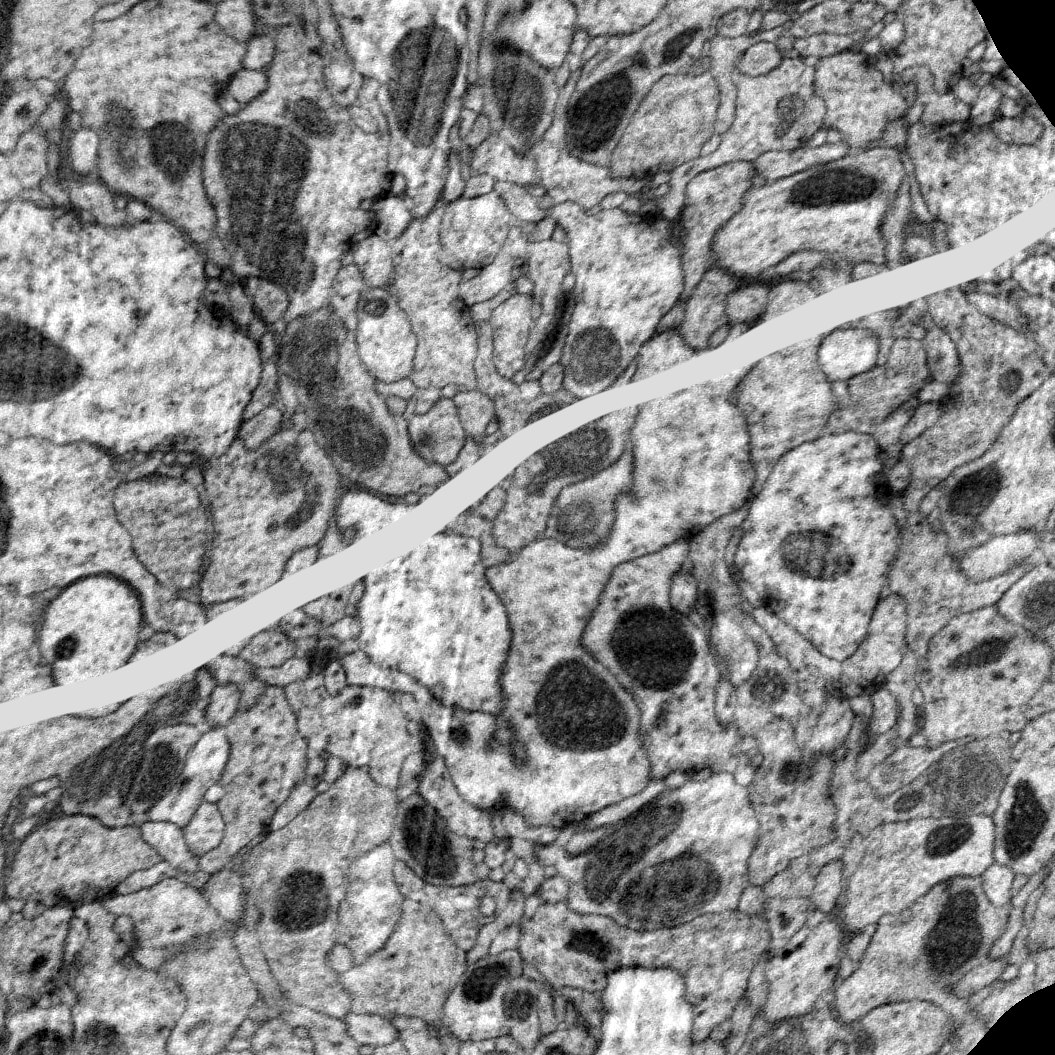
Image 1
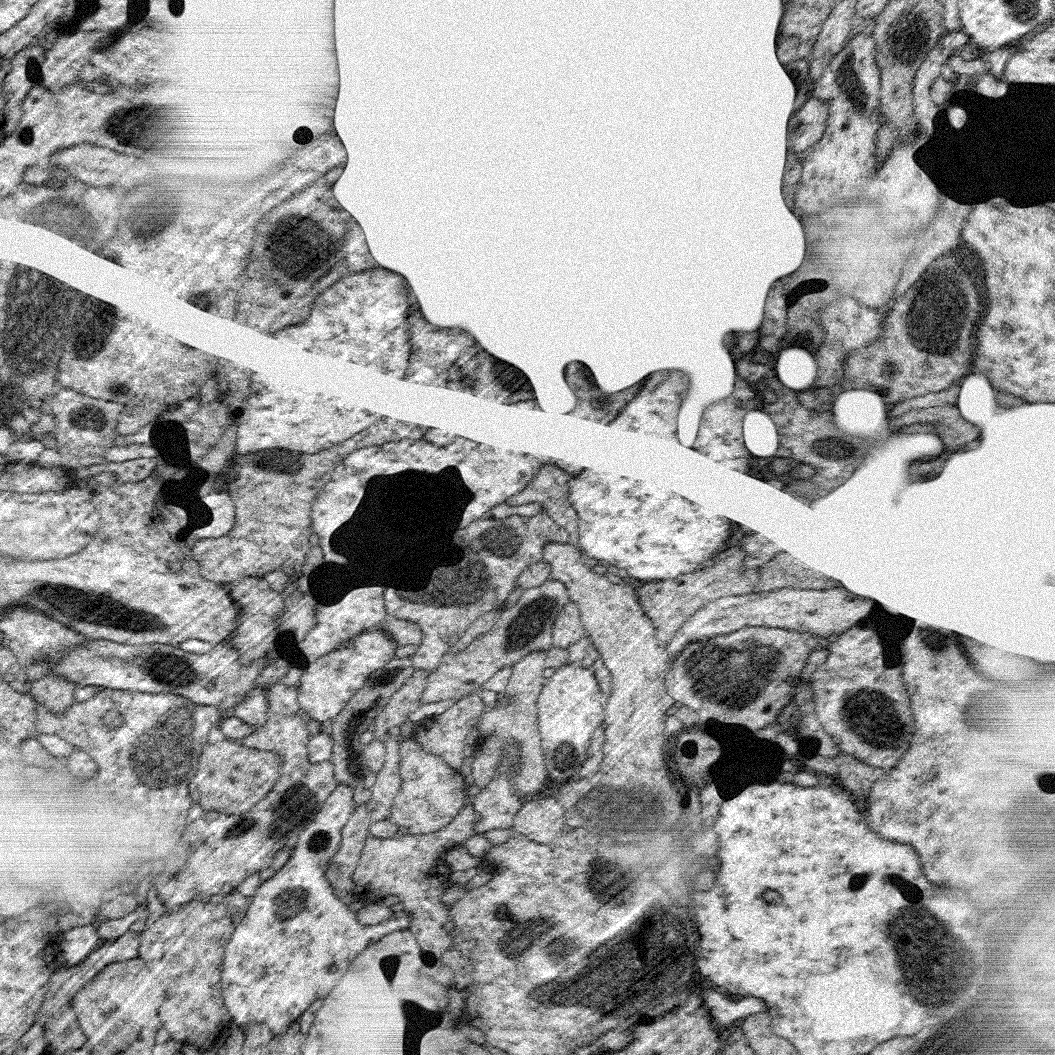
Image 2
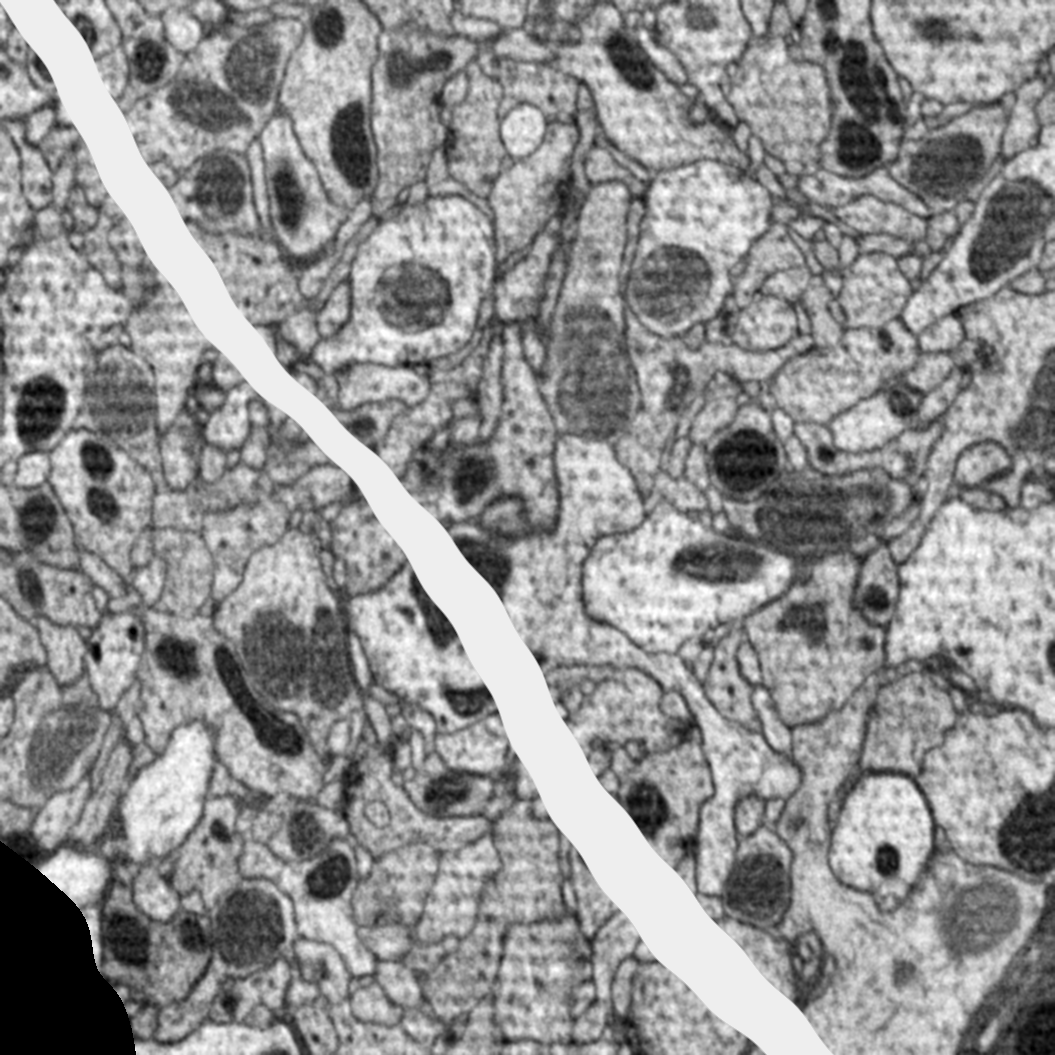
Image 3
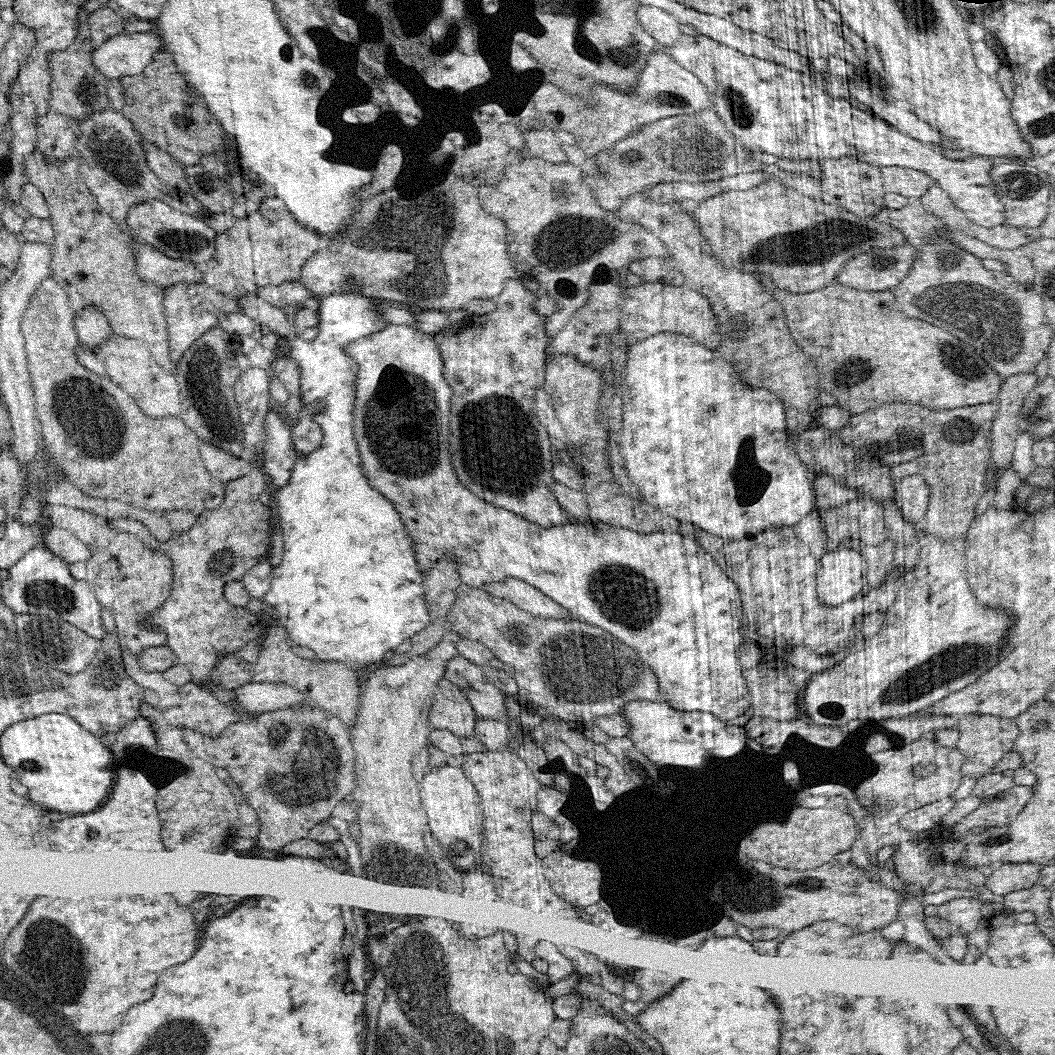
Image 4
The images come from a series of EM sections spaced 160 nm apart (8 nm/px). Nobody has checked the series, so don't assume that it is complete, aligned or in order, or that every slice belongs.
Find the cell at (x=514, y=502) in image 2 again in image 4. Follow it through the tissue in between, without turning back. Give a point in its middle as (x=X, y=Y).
(x=439, y=586)

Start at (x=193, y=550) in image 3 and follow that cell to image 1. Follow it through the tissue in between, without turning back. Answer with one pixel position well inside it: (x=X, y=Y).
(x=798, y=879)

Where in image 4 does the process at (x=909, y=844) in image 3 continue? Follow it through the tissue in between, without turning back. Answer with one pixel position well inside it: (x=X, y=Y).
(x=66, y=767)

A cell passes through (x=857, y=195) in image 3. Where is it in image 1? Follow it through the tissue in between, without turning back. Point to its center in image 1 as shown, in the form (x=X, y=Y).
(x=566, y=181)

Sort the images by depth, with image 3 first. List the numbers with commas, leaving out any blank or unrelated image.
3, 1, 4, 2

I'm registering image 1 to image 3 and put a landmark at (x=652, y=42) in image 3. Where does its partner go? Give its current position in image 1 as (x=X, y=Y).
(x=807, y=138)

